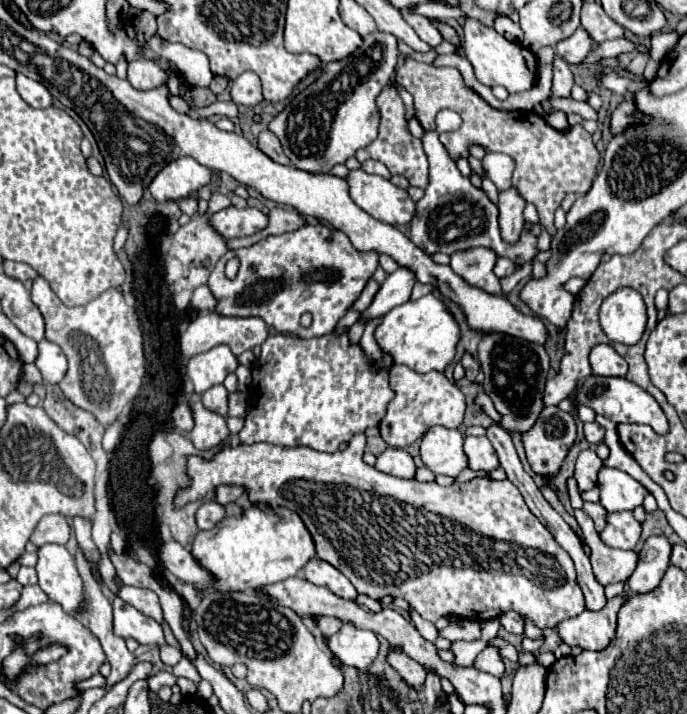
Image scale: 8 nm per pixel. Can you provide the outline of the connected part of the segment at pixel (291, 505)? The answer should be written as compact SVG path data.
M358 433L344 451L336 453L322 453L310 447L256 443L252 447L238 445L222 449L212 461L190 457L188 475L192 487L176 495L176 505L182 507L188 501L202 499L220 485L242 485L252 503L296 511L304 519L308 531L312 531L318 557L342 571L358 593L378 601L384 595L402 597L432 623L448 613L462 619L488 621L512 609L522 617L530 617L540 629L546 629L556 627L560 621L576 617L586 609L570 555L556 543L552 533L532 515L532 511L528 511L518 487L512 487L508 479L494 481L484 477L468 483L454 483L450 487L420 483L416 479L398 479L366 465L362 461L364 447L366 435Z

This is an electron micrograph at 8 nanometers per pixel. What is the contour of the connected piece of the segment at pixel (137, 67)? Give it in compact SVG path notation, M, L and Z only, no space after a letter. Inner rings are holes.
M138 59L128 65L128 81L132 83L134 89L150 91L160 85L166 85L168 73L164 69L150 69L146 59Z

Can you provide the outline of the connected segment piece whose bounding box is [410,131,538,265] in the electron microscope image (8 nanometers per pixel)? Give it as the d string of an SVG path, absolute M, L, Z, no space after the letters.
M424 131L422 145L430 163L430 185L424 197L416 203L416 215L410 223L412 243L418 245L428 255L434 255L438 251L452 255L452 251L464 251L468 247L492 247L500 257L508 257L518 265L528 263L538 253L536 249L538 239L532 233L528 233L530 223L524 225L520 243L516 243L516 247L508 247L508 243L500 239L498 207L486 197L482 189L476 189L470 183L470 179L462 177L456 163L452 163L448 151L436 137L436 131Z

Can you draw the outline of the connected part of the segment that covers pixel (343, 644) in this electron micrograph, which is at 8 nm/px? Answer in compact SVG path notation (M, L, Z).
M344 623L342 629L330 637L328 651L340 657L344 665L356 667L360 671L368 669L370 663L378 655L378 637L372 631L364 631L354 627L352 623Z

